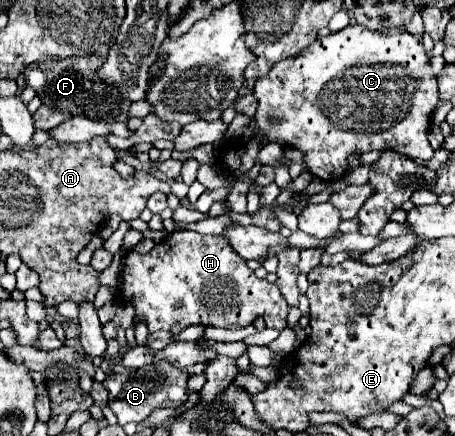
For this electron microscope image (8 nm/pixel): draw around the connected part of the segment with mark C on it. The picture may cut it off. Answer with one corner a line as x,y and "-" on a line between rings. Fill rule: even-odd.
356,24
332,32
326,38
318,38
300,56
274,64
266,76
258,78
254,96
258,98
258,110
254,116
258,122
256,136
266,134
270,142
284,142
286,146
298,148
304,154
304,168
324,182
330,178
332,182
344,178
348,168
346,158
352,152
392,148
394,152
422,160
430,160
434,154
426,134
432,122
432,112
438,104
438,84
422,36
408,34
404,28
372,32
-
268,116
276,116
276,122

